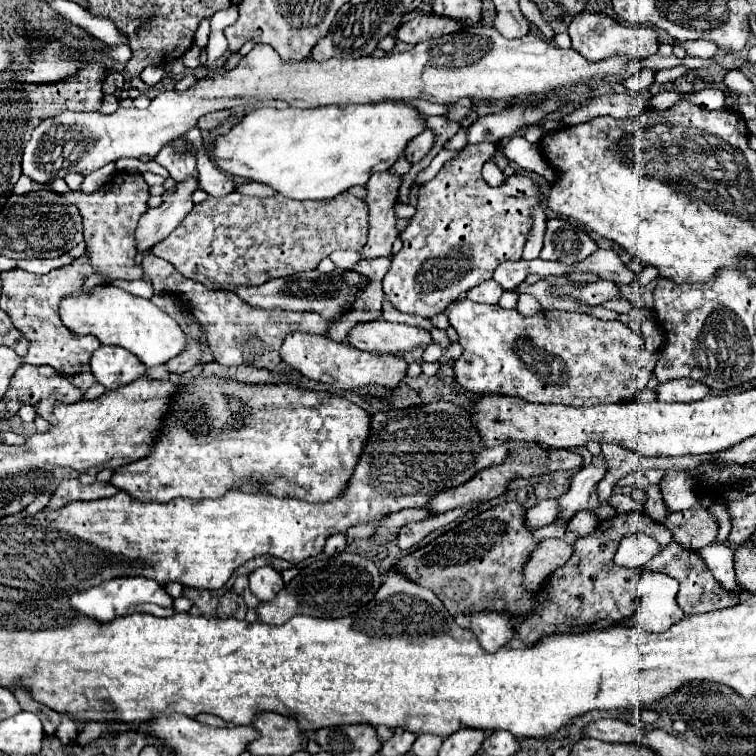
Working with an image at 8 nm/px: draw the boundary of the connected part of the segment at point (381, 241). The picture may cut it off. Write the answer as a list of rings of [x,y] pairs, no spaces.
[[[389,171],[371,175],[365,185],[367,193],[363,201],[369,207],[369,237],[359,251],[363,259],[391,257],[391,245],[397,239],[397,219],[393,207],[397,203],[399,185],[401,177],[391,175]]]

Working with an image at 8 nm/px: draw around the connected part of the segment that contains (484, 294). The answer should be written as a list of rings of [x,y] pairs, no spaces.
[[[489,279],[489,281],[483,281],[481,285],[473,287],[471,291],[467,291],[467,299],[475,301],[475,303],[489,303],[489,305],[495,305],[495,303],[499,301],[501,293],[503,293],[503,289],[501,289],[493,279]]]

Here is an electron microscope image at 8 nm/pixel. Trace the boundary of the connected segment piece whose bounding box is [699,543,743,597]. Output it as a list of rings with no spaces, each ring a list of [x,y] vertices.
[[[713,543],[709,547],[699,549],[701,557],[705,559],[707,567],[711,569],[711,573],[715,575],[715,579],[719,583],[723,583],[723,587],[727,587],[729,591],[739,591],[737,597],[743,595],[743,589],[739,587],[737,579],[735,579],[735,569],[733,569],[733,549],[723,545],[723,543]]]

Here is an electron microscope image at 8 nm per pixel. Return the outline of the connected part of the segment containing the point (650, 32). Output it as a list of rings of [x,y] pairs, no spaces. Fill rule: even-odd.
[[[581,13],[569,23],[569,35],[573,41],[573,49],[579,51],[585,59],[593,63],[597,59],[609,59],[611,55],[631,55],[631,59],[643,59],[645,51],[659,51],[659,35],[651,27],[633,27],[615,21],[603,13]]]

